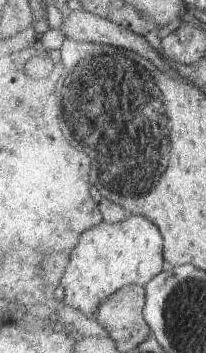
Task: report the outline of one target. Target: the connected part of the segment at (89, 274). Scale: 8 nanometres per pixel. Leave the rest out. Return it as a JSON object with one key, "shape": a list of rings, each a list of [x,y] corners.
{"shape":[[[131,216],[125,222],[101,224],[87,229],[70,253],[63,280],[64,299],[67,306],[88,317],[95,317],[99,305],[112,294],[129,285],[146,287],[163,272],[164,234],[149,218]]]}

